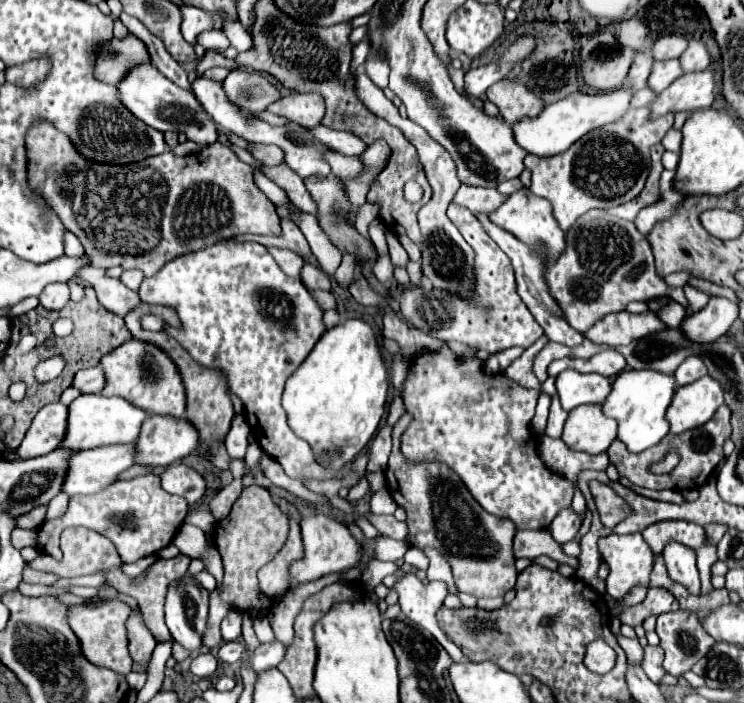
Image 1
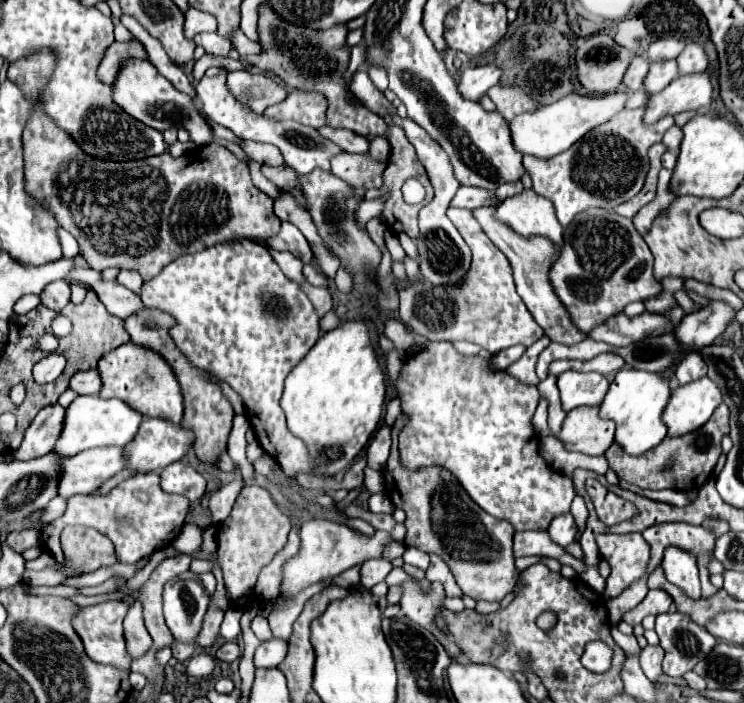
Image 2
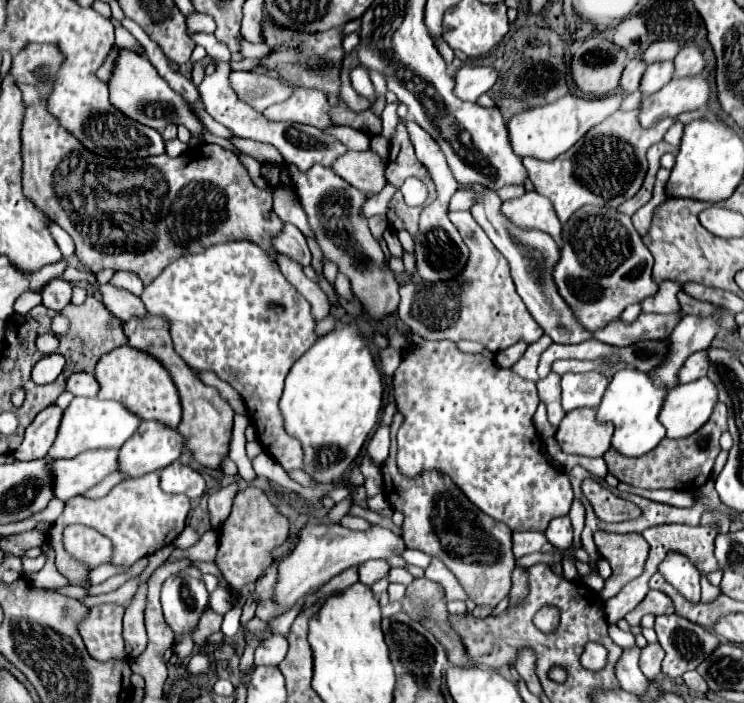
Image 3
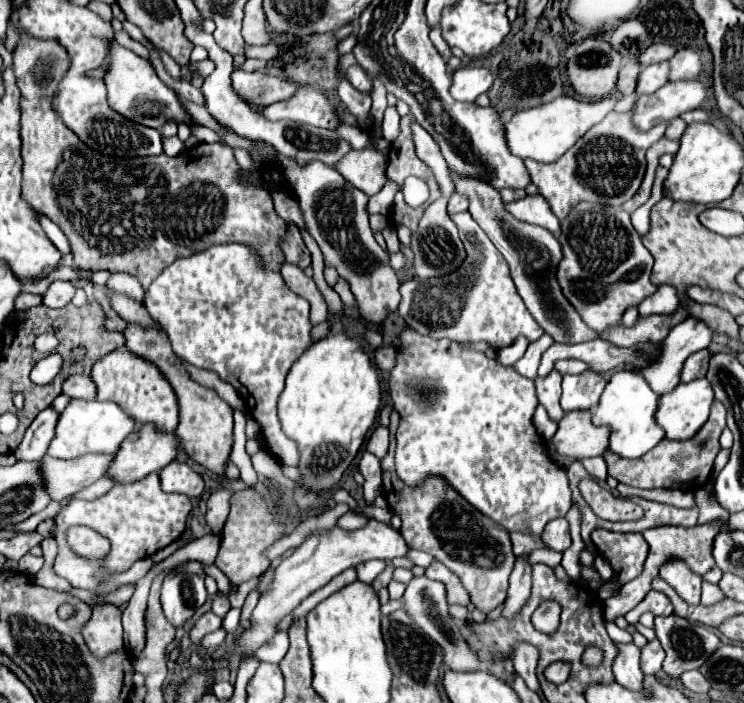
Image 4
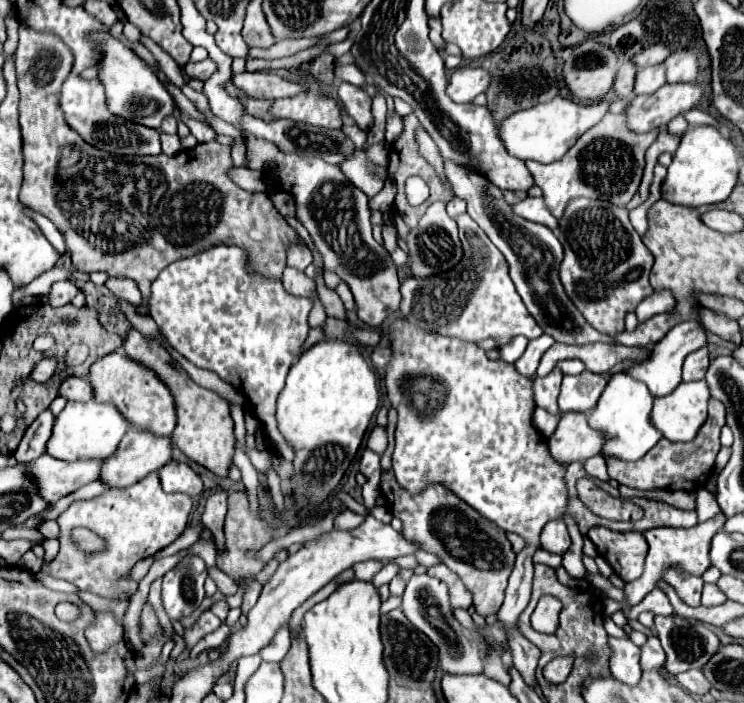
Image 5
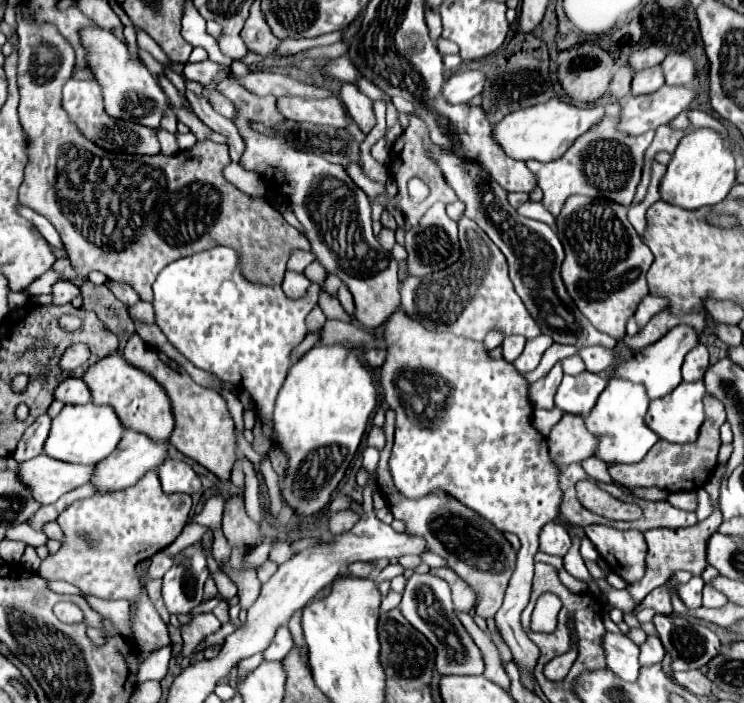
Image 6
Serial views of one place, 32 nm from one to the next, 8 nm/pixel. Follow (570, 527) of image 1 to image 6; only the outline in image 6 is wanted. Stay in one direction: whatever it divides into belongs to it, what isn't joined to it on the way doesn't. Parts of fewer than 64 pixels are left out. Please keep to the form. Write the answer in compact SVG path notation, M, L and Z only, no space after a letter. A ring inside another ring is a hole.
M548 522L544 524L542 532L540 532L540 550L546 554L556 554L556 556L564 556L570 548L570 536L568 530L564 528L564 524L560 522Z

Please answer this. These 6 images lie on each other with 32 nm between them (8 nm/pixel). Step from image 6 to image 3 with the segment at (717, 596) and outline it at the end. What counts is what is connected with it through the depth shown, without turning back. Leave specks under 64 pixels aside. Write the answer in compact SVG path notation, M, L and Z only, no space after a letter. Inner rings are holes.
M702 572L702 602L712 602L718 594L720 594L720 588L712 586L706 578L706 574Z

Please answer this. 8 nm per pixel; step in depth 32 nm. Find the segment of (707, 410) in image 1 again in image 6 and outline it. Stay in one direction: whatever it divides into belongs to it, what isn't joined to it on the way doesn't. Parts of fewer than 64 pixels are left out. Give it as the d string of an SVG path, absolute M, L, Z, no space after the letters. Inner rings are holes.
M702 380L682 382L668 396L652 400L652 408L648 410L648 424L652 424L654 432L668 442L676 442L676 444L692 442L696 440L698 428L704 422L704 398L706 398L706 386Z

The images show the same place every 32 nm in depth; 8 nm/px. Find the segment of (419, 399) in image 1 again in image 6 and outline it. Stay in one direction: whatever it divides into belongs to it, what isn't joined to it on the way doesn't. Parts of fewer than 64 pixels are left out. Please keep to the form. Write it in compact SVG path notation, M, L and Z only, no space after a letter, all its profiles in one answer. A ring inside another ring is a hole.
M402 310L390 316L384 338L388 344L388 358L382 366L380 384L384 388L386 402L396 412L396 440L390 456L394 484L408 498L420 498L428 494L428 490L442 488L498 526L502 532L512 532L520 538L522 548L518 550L516 570L510 578L504 604L496 612L496 628L512 650L514 664L524 672L532 672L540 650L528 640L528 636L524 636L524 630L520 628L520 614L530 600L538 534L546 522L560 516L564 492L560 488L560 468L552 464L546 438L532 426L534 406L530 400L530 382L516 372L514 364L506 360L492 360L482 342L442 332L428 332L424 326L416 324L416 320L408 320ZM436 384L444 386L444 392L432 390Z

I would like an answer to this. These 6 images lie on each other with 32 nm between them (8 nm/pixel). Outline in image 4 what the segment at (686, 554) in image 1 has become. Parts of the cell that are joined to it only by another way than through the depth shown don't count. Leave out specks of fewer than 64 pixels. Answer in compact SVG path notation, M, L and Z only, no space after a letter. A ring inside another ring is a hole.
M670 558L660 566L660 576L688 602L698 604L700 602L700 584L702 576L692 572L684 560Z

